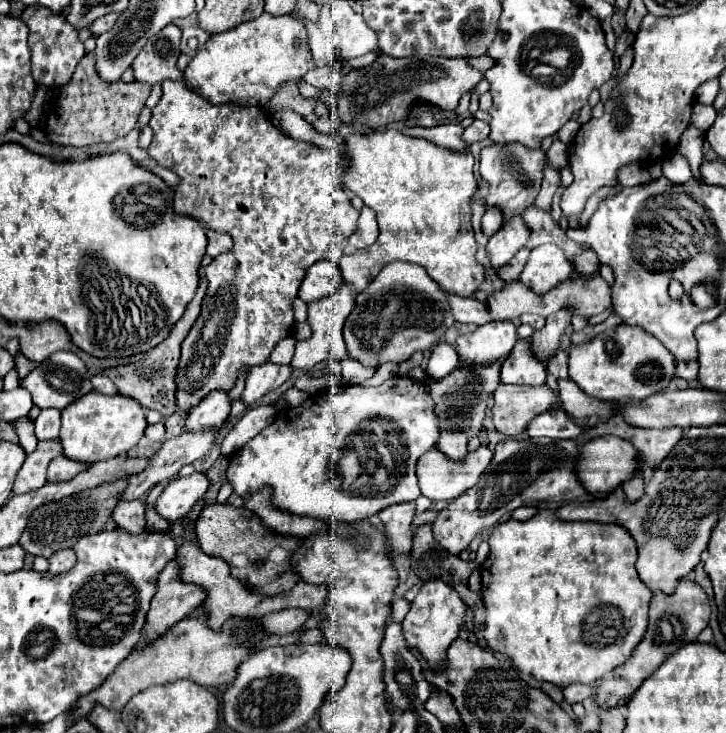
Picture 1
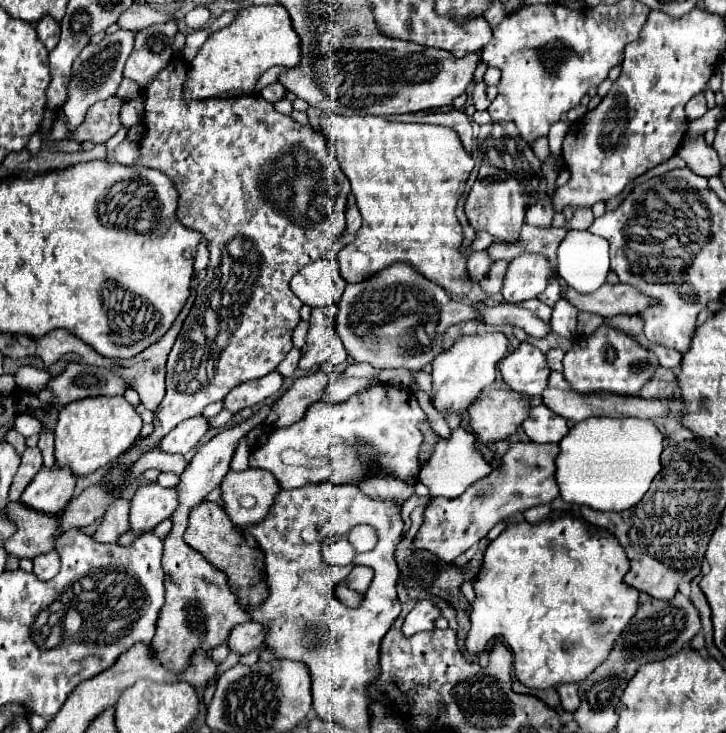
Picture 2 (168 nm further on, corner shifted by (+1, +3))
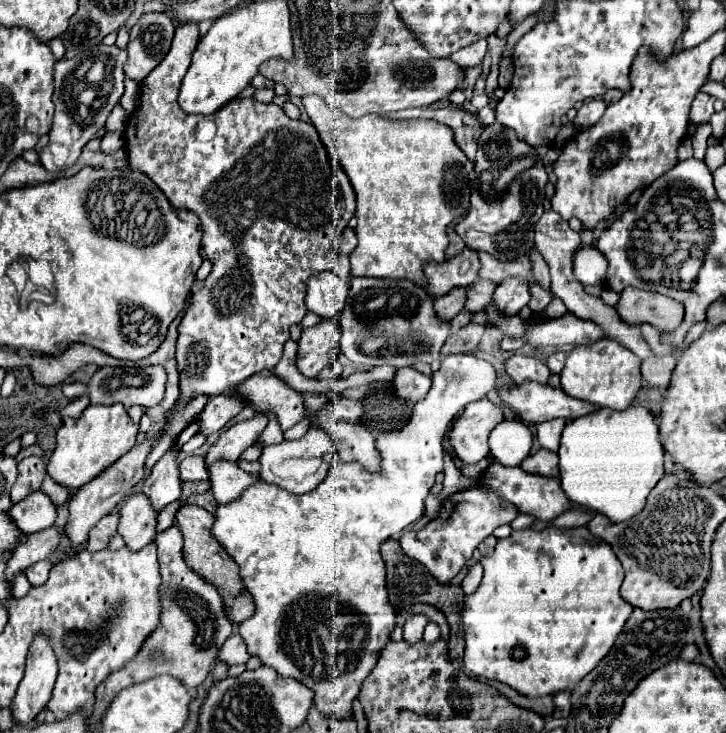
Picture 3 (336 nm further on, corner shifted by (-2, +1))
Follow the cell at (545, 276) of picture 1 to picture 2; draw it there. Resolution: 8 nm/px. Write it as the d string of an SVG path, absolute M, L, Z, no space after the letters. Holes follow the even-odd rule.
M522 254L508 264L500 294L506 302L518 304L536 298L552 278L554 272L544 256Z

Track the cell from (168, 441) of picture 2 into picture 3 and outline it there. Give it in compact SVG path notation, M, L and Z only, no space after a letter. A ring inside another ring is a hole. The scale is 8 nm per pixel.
M173 444L163 454L163 458L153 466L151 476L143 482L143 494L151 498L157 510L177 500L175 486L181 486L181 480L179 480L179 470L175 470L175 464L177 464L179 452L181 452L181 446Z

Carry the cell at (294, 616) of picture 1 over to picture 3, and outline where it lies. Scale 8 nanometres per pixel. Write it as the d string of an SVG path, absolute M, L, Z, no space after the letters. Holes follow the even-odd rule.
M231 634L219 650L219 660L227 662L229 666L245 664L249 658L251 658L251 654L247 652L247 644L239 634Z

